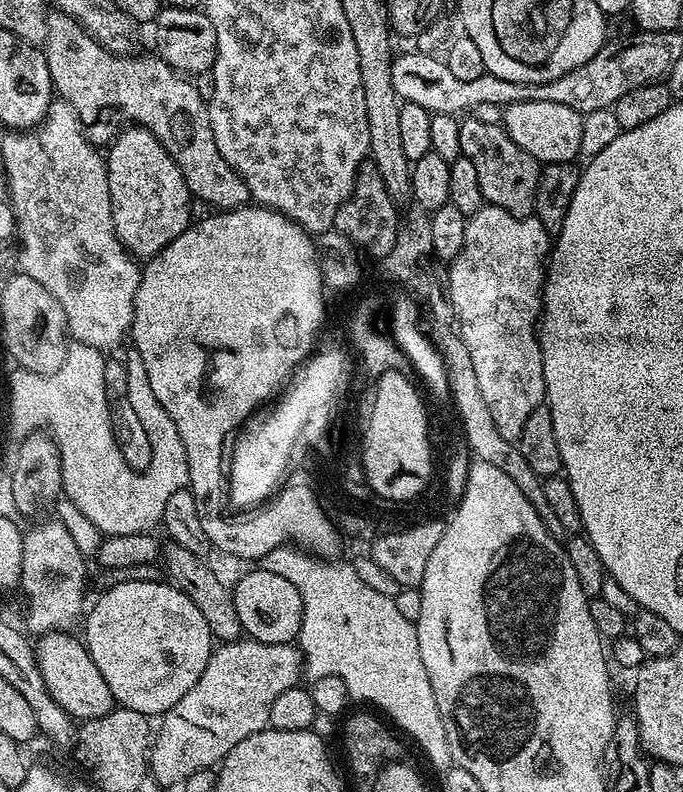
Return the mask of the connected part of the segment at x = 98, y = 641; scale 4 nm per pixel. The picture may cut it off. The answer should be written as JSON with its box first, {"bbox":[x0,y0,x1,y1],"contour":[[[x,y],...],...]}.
{"bbox":[82,579,214,718],"contour":[[[163,579],[155,580],[154,582],[122,582],[121,584],[111,585],[97,598],[96,605],[92,609],[91,607],[87,609],[86,619],[82,624],[83,628],[83,644],[88,647],[90,658],[94,658],[94,666],[98,666],[98,671],[102,673],[102,678],[106,678],[106,686],[110,686],[113,701],[121,708],[138,710],[138,714],[149,718],[163,717],[184,694],[189,693],[190,688],[201,678],[202,672],[206,669],[207,660],[212,656],[214,649],[212,631],[210,626],[206,626],[206,618],[202,618],[198,606],[194,606],[194,602],[190,602],[190,598],[181,588],[177,588],[175,584],[165,582]]]}

